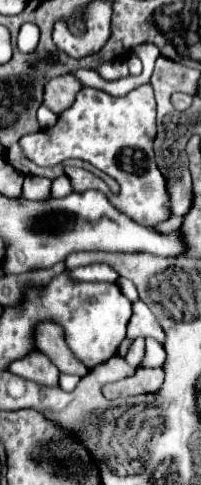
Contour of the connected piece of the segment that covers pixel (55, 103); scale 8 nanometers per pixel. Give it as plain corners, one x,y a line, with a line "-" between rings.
71,74
51,78
43,88
43,106
59,114
65,108
69,108
69,104
73,102
73,96
79,90
81,90
81,84

